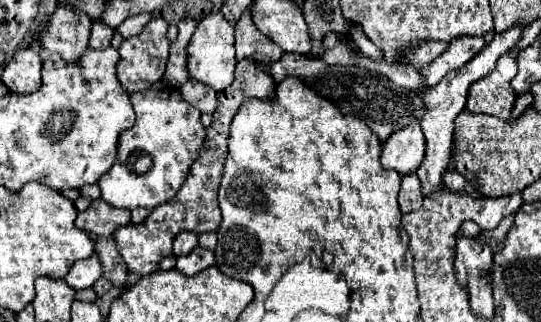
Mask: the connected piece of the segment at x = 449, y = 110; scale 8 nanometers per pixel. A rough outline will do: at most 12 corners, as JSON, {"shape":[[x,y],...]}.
{"shape":[[523,27],[495,33],[463,69],[419,93],[425,161],[417,169],[423,197],[443,189],[455,117],[471,83],[495,69]]}

